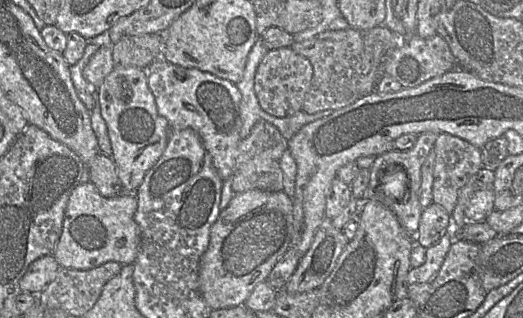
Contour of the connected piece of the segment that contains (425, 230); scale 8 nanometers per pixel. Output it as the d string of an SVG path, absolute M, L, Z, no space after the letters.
M432 202L423 208L415 242L425 248L435 244L442 233L451 229L451 215Z

